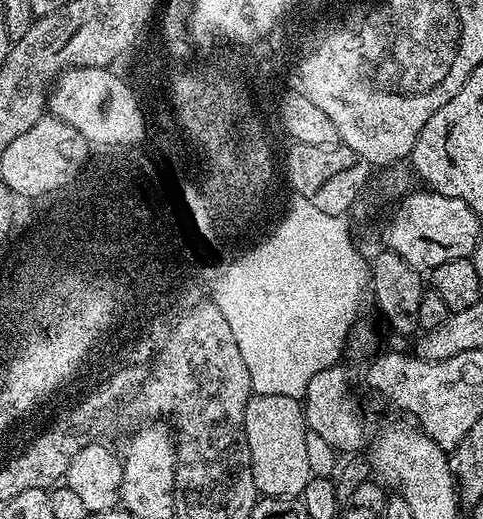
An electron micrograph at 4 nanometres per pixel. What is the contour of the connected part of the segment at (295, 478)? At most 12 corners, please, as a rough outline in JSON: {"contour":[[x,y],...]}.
{"contour":[[252,395],[245,436],[259,496],[311,481],[296,397]]}

